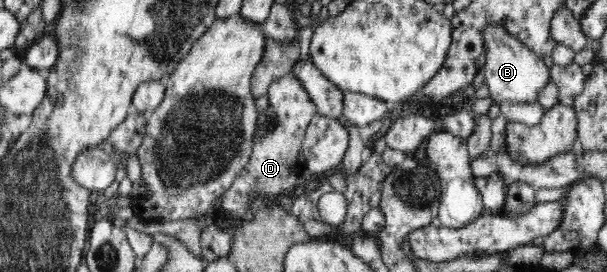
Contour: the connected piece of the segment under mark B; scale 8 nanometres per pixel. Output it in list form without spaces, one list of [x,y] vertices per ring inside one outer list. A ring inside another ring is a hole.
[[[489,22],[483,26],[483,32],[480,33],[483,38],[483,46],[485,46],[485,64],[484,74],[485,82],[489,87],[490,97],[494,102],[501,104],[503,100],[509,102],[537,102],[539,92],[545,88],[546,83],[550,82],[549,67],[545,65],[543,59],[539,58],[526,44],[521,40],[510,35],[502,24],[494,24]]]

